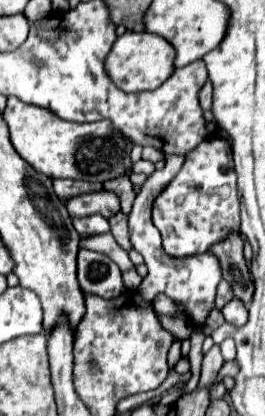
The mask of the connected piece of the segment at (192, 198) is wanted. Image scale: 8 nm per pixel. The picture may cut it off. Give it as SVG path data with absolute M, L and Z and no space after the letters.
M206 139L188 153L178 175L156 197L152 223L162 233L162 247L170 257L204 253L212 243L222 241L228 231L240 227L236 173L232 169L232 153L226 139Z

